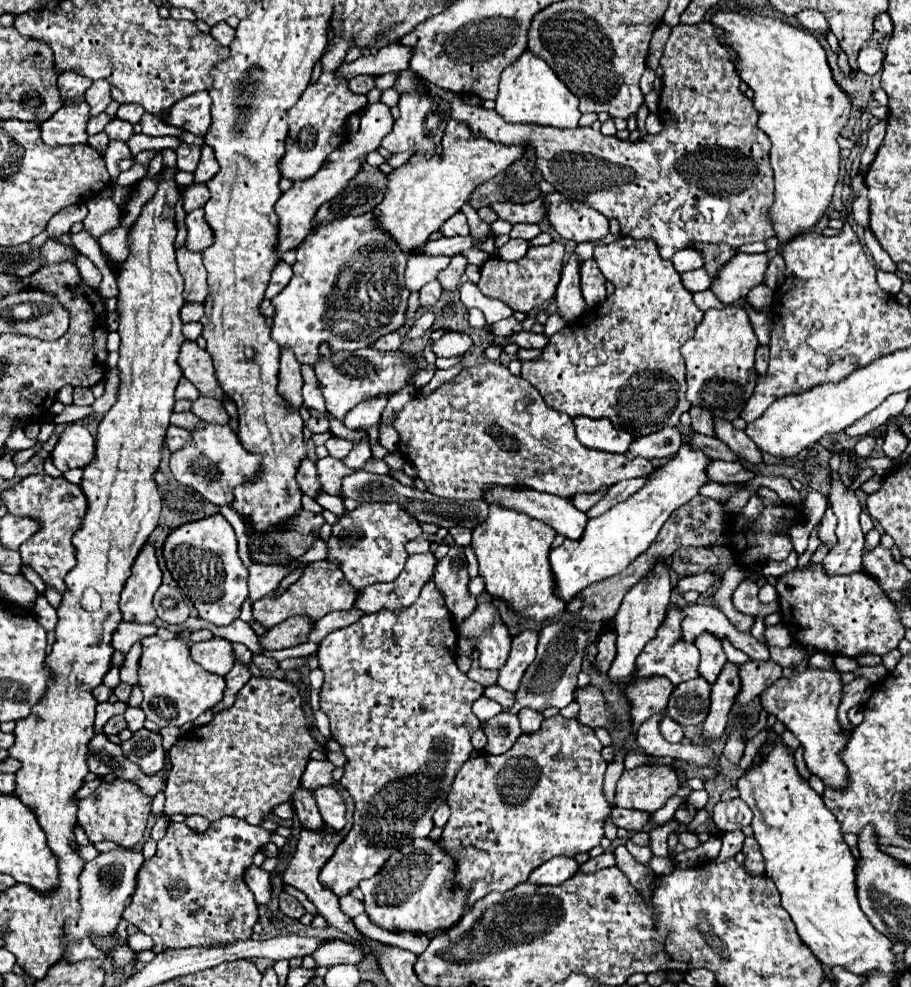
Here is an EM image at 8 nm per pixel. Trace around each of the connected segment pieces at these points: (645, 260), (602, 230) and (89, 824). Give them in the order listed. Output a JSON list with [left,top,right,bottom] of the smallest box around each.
[[522,236,704,438],[546,192,608,242],[78,778,152,848]]

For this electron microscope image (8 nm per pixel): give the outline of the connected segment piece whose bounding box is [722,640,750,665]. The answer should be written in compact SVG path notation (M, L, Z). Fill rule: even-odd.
M728 640L722 641L722 647L726 654L727 660L732 663L740 665L750 660L749 656L741 650L734 648Z

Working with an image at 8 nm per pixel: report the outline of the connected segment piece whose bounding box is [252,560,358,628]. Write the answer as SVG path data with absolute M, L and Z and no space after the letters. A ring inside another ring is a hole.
M322 560L322 562L312 562L304 570L302 578L296 584L292 584L282 596L268 594L262 600L258 600L252 608L252 614L254 614L256 622L260 622L266 628L272 628L290 616L302 614L302 616L310 616L310 618L318 620L318 618L322 618L334 610L350 610L356 596L358 596L358 590L350 582L346 582L346 578L340 570L340 562Z

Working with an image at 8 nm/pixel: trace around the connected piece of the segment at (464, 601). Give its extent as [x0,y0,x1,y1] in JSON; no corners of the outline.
[434,546,476,626]

